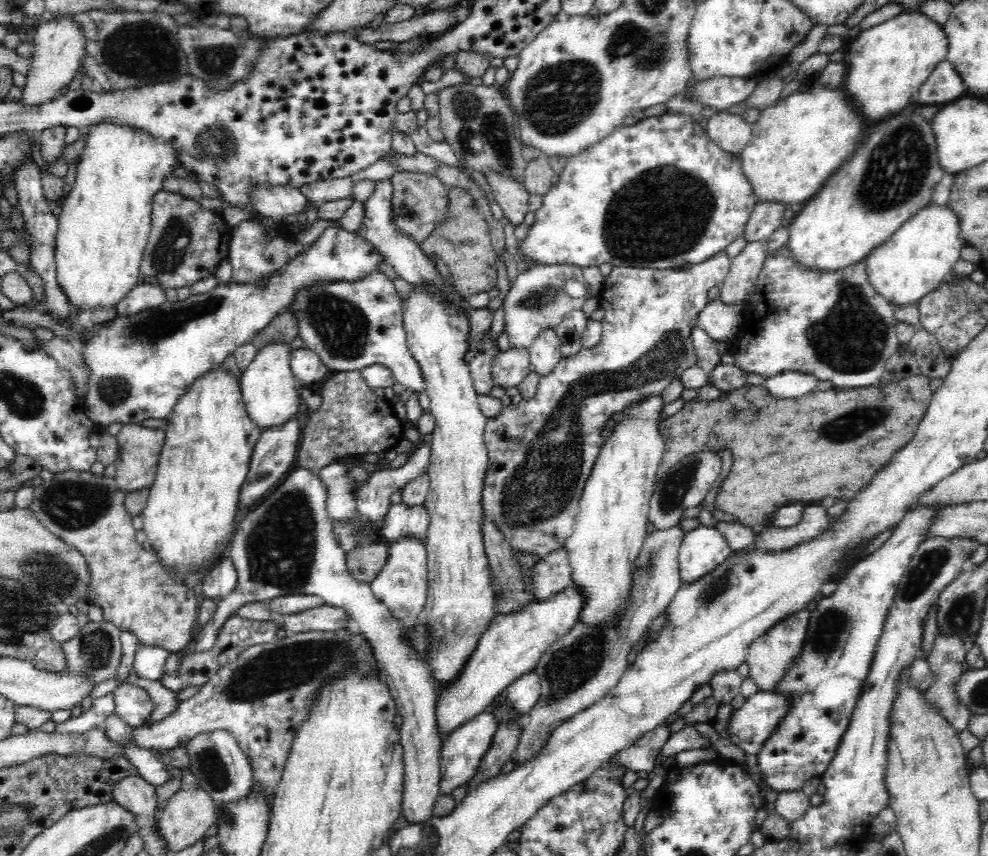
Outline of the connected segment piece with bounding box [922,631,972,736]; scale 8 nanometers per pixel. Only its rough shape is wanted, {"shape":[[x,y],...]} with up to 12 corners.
{"shape":[[938,631],[927,658],[932,684],[922,692],[957,735],[968,707],[955,691],[965,643]]}

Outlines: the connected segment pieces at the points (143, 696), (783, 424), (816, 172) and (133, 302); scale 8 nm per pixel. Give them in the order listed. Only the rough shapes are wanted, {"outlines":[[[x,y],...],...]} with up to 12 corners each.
{"outlines":[[[130,682],[112,692],[115,713],[132,729],[152,712],[145,690]],[[926,375],[797,399],[746,384],[662,422],[660,480],[728,449],[750,529],[850,500],[913,437]],[[816,76],[738,154],[757,202],[809,201],[864,122]],[[136,285],[116,306],[137,315],[166,302],[165,289]]]}

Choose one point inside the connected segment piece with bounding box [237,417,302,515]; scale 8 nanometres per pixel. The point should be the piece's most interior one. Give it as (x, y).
(274, 454)

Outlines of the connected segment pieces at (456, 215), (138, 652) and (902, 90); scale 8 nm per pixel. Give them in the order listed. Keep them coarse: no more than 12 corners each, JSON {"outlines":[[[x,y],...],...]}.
{"outlines":[[[447,191],[449,205],[428,258],[448,264],[465,299],[496,287],[489,227],[473,195]],[[139,644],[134,673],[159,681],[166,672],[166,649]],[[921,12],[843,48],[842,89],[870,122],[905,110],[946,58]]]}

